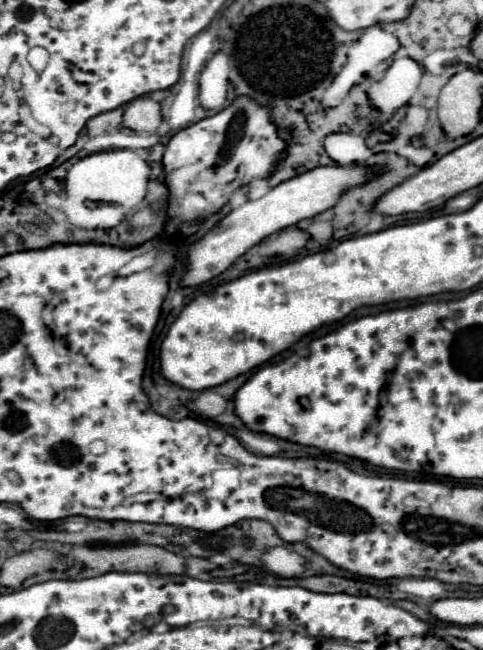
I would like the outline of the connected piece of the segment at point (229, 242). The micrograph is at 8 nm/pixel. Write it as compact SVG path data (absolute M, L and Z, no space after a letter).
M354 165L354 167L316 167L312 171L306 171L306 175L298 175L290 181L284 181L282 185L270 189L262 199L258 201L246 201L238 209L232 209L212 231L206 233L204 239L194 243L190 247L188 257L188 273L184 275L184 285L200 285L206 283L220 273L224 273L238 257L242 257L250 247L258 245L262 239L270 237L272 233L286 229L290 225L296 225L302 219L316 217L324 213L326 209L334 207L344 191L350 191L354 187L362 187L370 183L376 177L376 171L372 167Z

